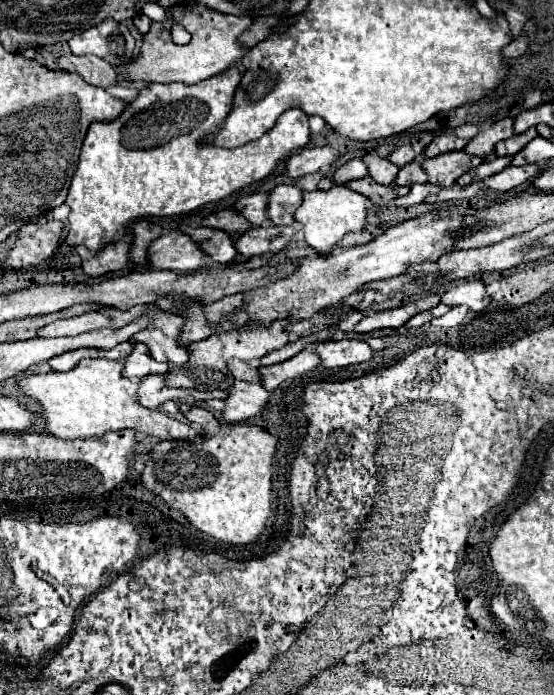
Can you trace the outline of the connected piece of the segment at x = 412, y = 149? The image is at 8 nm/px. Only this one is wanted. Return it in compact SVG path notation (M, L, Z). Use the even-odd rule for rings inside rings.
M404 144L400 148L396 148L392 154L390 154L390 162L394 162L396 166L404 166L408 162L414 162L418 160L418 152L416 146L410 146L410 144Z

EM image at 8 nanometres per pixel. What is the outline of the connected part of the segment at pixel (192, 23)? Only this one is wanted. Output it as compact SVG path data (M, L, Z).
M184 6L174 8L174 20L182 22L186 30L192 34L190 44L178 46L172 42L170 36L170 24L156 24L152 22L152 28L148 34L144 34L144 42L140 48L140 56L128 64L126 68L120 68L120 72L126 72L126 78L130 80L144 80L144 82L182 82L182 84L194 84L206 78L212 78L216 74L226 72L226 68L236 66L238 60L244 54L244 44L240 44L240 34L252 26L250 16L230 16L220 14L202 6L182 10Z

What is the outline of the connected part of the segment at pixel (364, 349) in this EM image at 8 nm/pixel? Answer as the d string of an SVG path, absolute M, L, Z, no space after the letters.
M340 340L340 342L320 342L314 346L318 356L322 358L322 366L336 368L336 366L350 366L372 360L374 352L366 342L360 340Z

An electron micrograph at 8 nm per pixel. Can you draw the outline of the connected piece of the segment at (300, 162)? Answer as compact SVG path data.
M330 146L306 148L288 158L288 176L298 178L310 172L320 172L322 168L332 166L334 160L336 160L336 150Z

